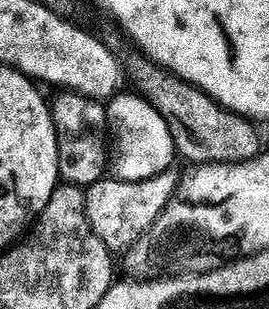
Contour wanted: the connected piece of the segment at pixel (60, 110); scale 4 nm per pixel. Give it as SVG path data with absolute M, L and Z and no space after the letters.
M66 91L63 95L66 96L59 97L51 104L53 126L57 135L58 168L61 180L66 185L84 190L89 185L106 179L111 164L111 148L108 143L105 145L107 108L102 101L89 99L74 91Z

